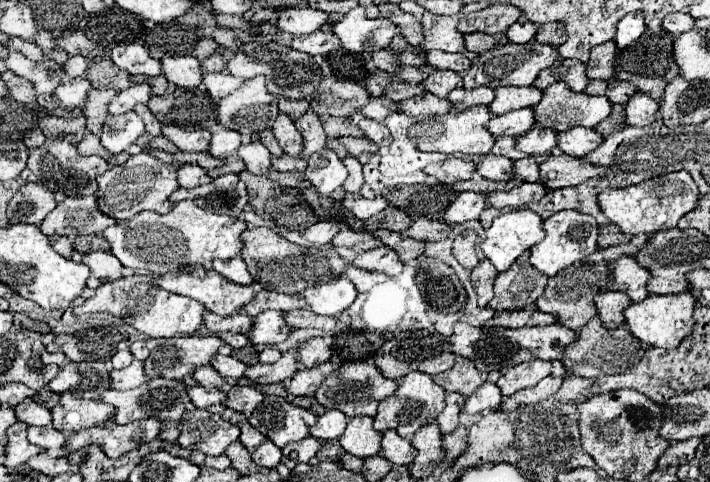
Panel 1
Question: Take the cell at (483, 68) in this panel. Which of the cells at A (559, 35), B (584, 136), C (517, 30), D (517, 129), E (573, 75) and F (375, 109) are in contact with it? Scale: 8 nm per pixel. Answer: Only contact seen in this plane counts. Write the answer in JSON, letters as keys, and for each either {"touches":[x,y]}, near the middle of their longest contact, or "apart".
{"A":{"touches":[546,43]},"B":"apart","C":{"touches":[521,43]},"D":"apart","E":{"touches":[543,70]},"F":"apart"}

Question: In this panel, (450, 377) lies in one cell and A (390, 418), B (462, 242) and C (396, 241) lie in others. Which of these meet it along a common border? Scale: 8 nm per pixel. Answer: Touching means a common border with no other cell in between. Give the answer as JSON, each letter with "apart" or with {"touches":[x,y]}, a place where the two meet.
{"A":{"touches":[438,385]},"B":"apart","C":"apart"}

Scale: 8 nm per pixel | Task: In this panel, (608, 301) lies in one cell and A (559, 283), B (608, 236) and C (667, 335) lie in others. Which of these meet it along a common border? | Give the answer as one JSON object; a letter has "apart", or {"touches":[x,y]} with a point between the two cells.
{"A":{"touches":[594,303]},"B":"apart","C":{"touches":[623,314]}}

